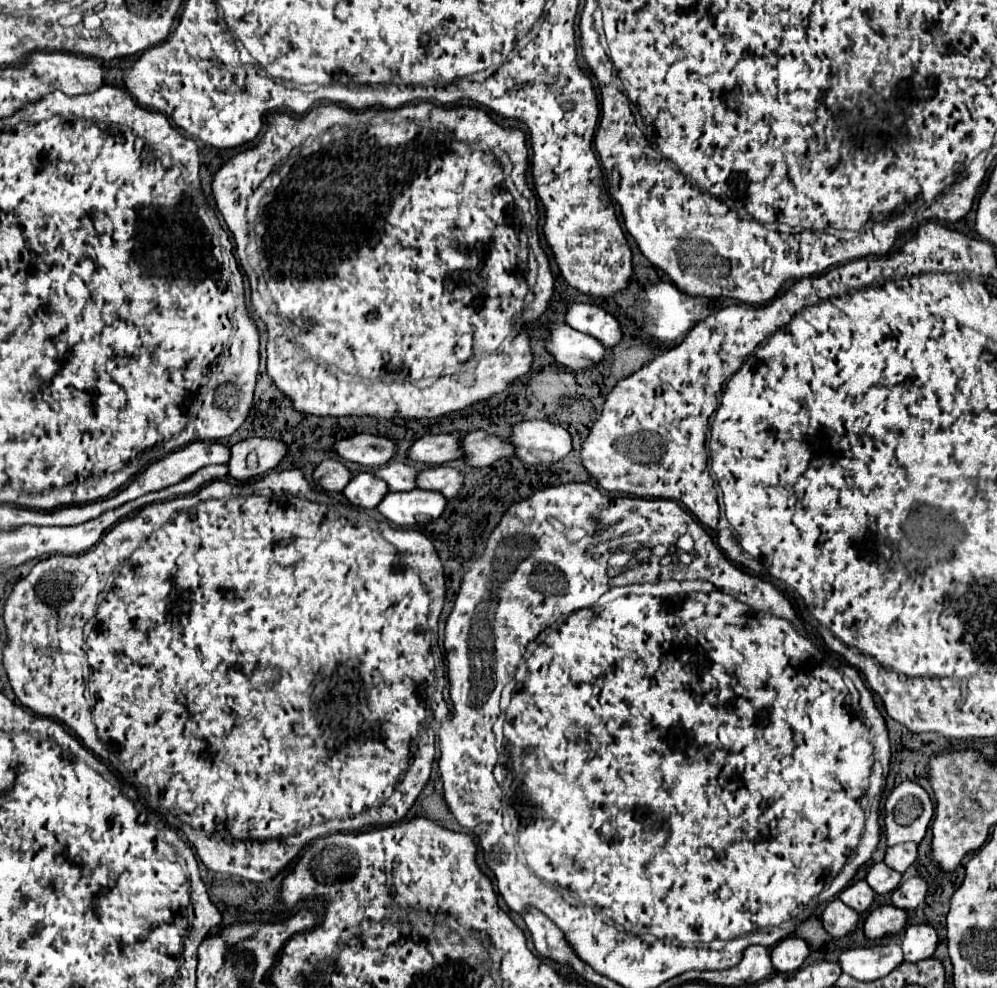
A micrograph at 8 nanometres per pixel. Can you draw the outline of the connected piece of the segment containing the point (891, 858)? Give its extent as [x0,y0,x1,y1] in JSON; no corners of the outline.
[884,842,918,872]

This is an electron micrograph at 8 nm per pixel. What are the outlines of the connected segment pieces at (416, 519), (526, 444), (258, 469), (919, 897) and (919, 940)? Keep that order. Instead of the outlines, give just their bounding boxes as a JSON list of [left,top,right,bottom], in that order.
[[378,490,448,526],[510,420,572,464],[228,438,288,482],[892,876,928,908],[902,924,938,962]]

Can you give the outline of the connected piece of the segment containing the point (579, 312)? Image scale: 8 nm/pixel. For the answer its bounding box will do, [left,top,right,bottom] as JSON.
[566,304,622,348]

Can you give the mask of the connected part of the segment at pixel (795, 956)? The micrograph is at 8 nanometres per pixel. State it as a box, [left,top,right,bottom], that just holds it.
[772,936,810,972]

